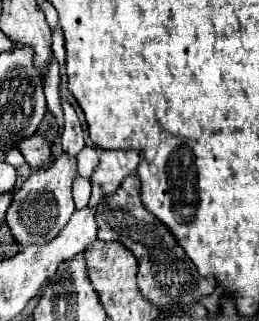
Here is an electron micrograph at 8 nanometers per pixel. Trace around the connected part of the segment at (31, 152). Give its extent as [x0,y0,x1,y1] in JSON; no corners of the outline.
[18,134,52,168]

